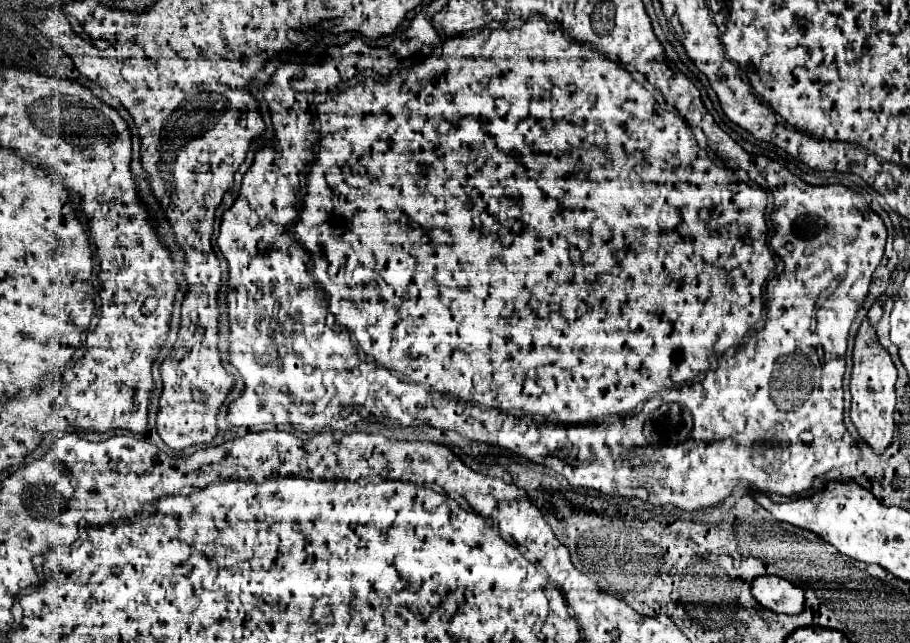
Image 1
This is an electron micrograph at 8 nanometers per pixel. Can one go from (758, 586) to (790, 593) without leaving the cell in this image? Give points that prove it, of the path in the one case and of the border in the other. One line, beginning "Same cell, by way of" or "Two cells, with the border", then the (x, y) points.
Same cell, by way of (788, 591)

